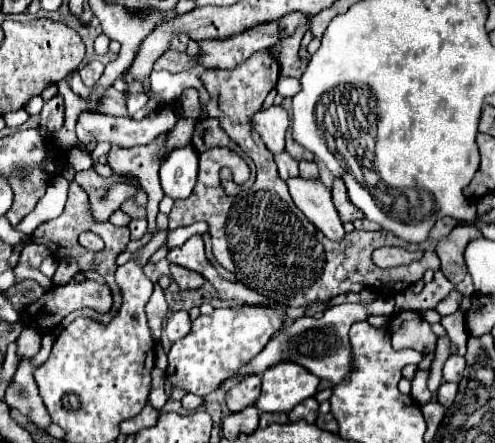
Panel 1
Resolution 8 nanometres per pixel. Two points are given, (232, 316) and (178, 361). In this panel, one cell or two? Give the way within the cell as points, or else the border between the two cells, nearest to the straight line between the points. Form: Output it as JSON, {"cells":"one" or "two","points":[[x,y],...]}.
{"cells":"one","points":[[230,316],[225,341],[216,343],[196,357]]}

